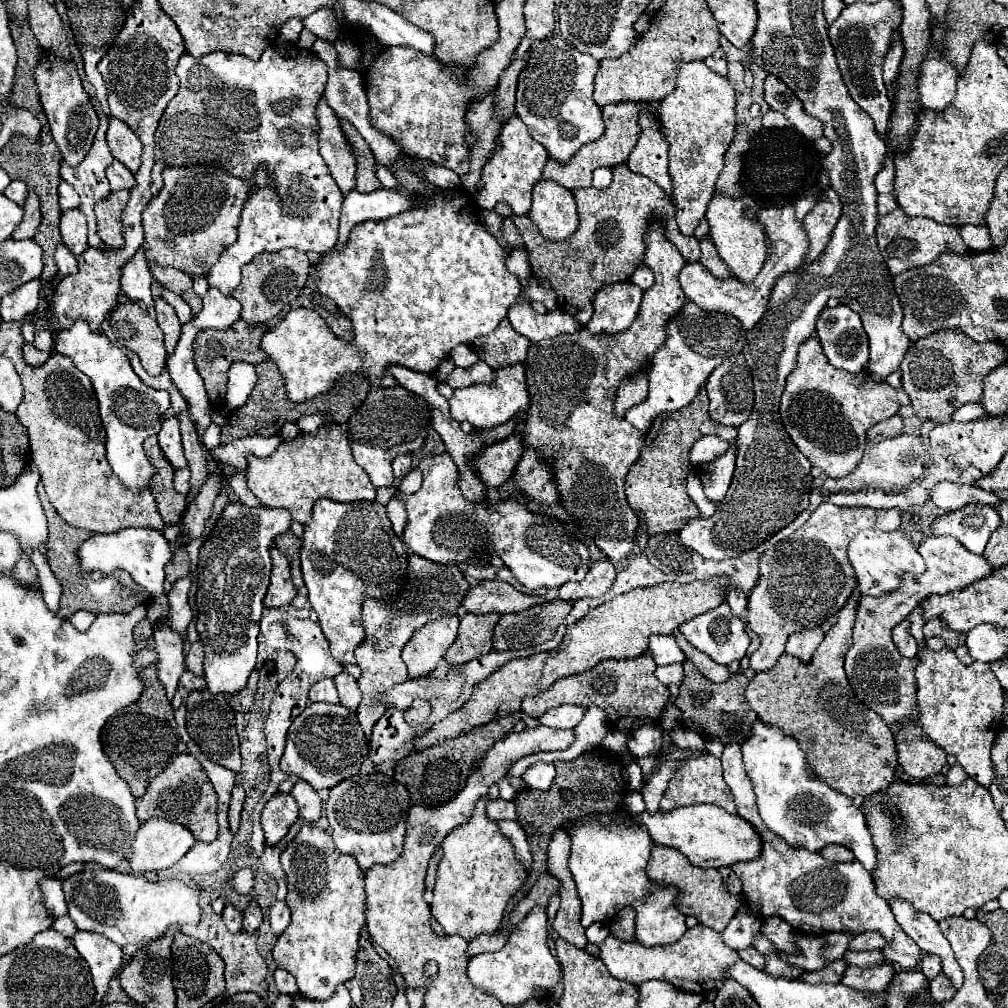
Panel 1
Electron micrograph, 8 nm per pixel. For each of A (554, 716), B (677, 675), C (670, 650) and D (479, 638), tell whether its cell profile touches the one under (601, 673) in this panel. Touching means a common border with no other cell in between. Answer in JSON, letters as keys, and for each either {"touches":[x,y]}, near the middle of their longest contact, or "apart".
{"A":{"touches":[562,705]},"B":{"touches":[658,679]},"C":{"touches":[652,658]},"D":"apart"}

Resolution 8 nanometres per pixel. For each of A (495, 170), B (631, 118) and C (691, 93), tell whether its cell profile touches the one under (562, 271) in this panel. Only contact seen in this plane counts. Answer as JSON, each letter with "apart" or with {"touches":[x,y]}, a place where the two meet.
{"A":{"touches":[520,215]},"B":{"touches":[580,187]},"C":{"touches":[676,221]}}

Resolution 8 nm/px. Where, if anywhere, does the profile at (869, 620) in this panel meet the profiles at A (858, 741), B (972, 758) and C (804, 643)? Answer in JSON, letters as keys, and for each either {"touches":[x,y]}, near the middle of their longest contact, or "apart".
{"A":{"touches":[848,679]},"B":{"touches":[915,688]},"C":"apart"}

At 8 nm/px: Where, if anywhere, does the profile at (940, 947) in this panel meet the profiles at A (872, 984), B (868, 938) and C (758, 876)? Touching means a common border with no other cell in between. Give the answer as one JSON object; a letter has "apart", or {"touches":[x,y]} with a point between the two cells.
{"A":"apart","B":"apart","C":{"touches":[902,928]}}

